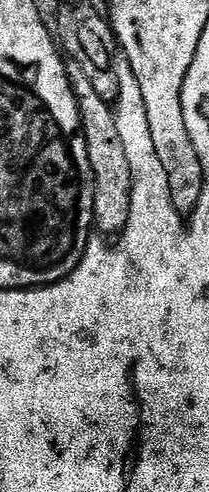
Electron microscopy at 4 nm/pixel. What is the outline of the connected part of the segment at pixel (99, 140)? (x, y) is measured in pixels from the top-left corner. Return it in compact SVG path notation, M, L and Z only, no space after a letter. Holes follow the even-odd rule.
M75 71L72 76L74 95L78 97L80 116L90 125L86 128L86 148L90 151L90 168L96 193L94 196L95 229L106 236L119 235L126 228L131 204L131 177L128 158L125 157L124 146L117 134L115 117L112 108L85 74ZM108 104L108 105L106 105Z

